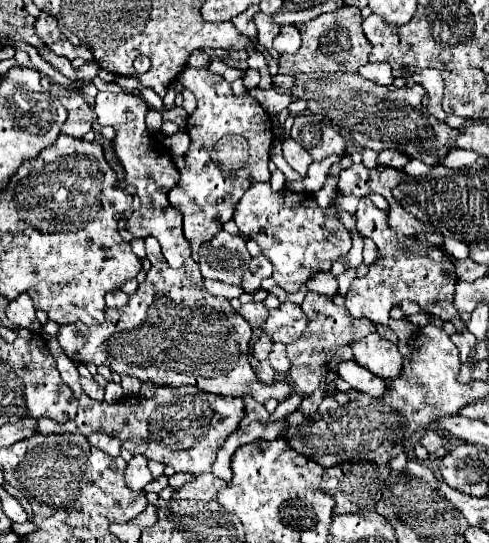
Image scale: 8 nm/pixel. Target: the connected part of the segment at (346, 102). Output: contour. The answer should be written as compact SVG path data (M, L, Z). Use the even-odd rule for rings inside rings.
M303 73L297 77L297 85L293 85L289 93L293 97L297 95L297 99L305 99L307 111L327 115L335 125L349 131L353 141L361 147L369 147L377 153L395 149L429 167L439 165L439 161L447 157L453 149L451 141L459 135L459 129L437 121L421 105L425 87L419 83L397 89L393 85L369 81L361 73Z

